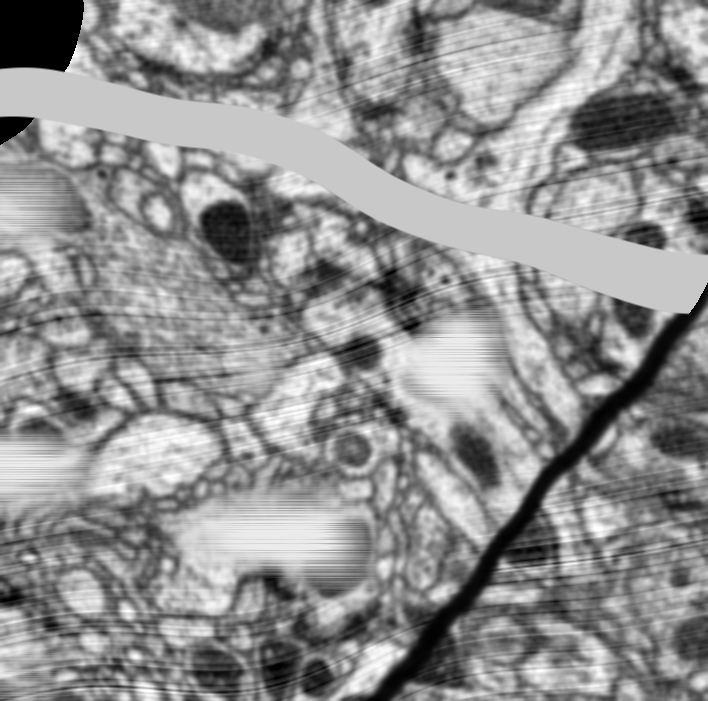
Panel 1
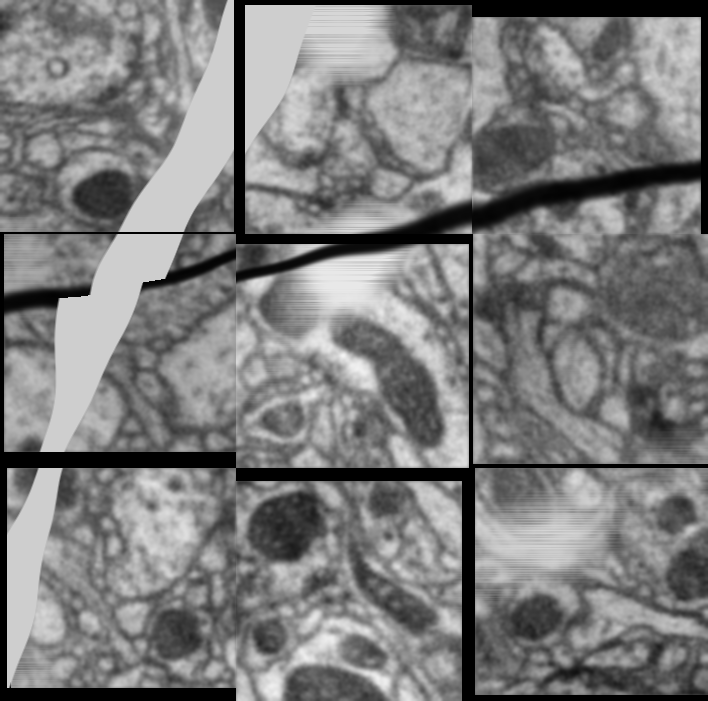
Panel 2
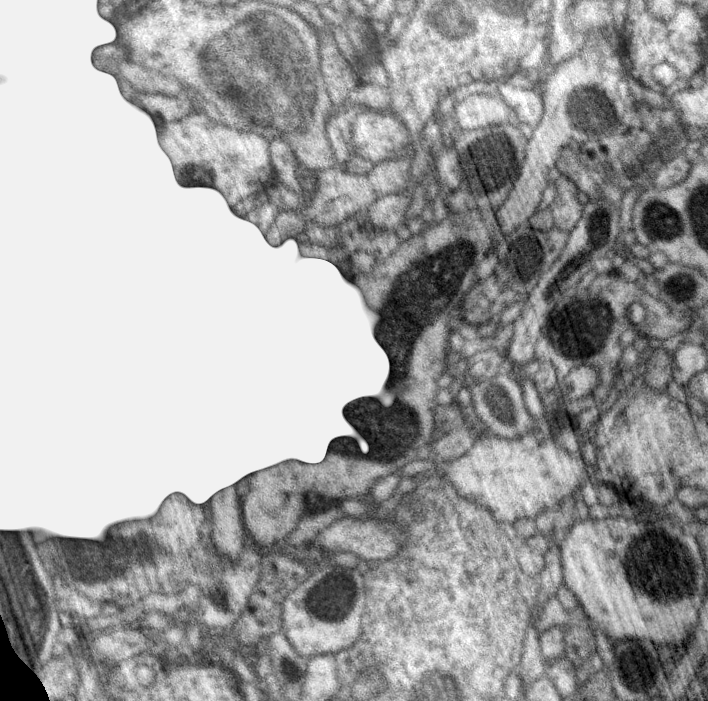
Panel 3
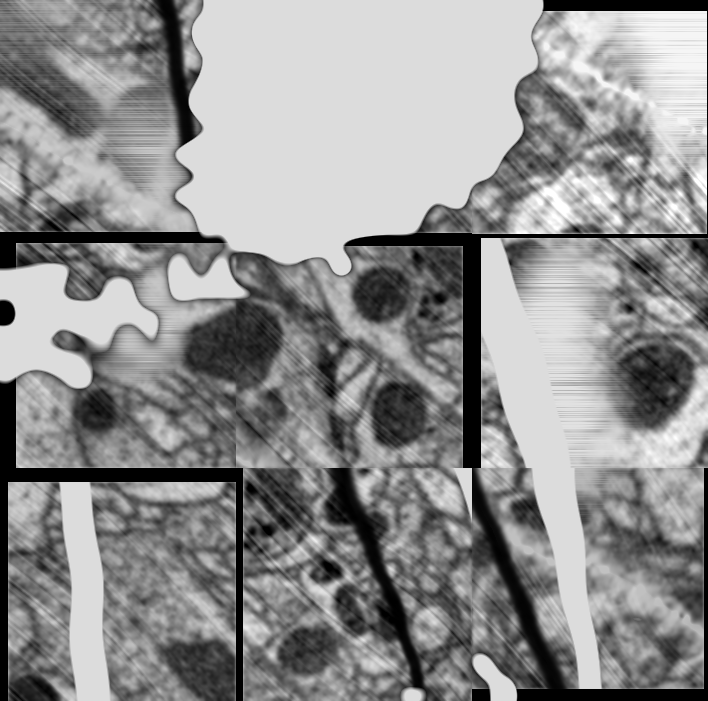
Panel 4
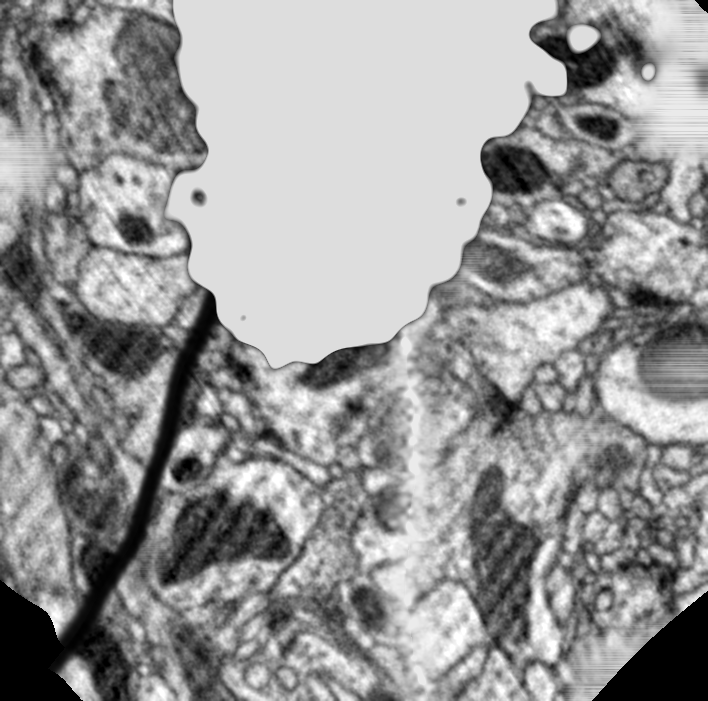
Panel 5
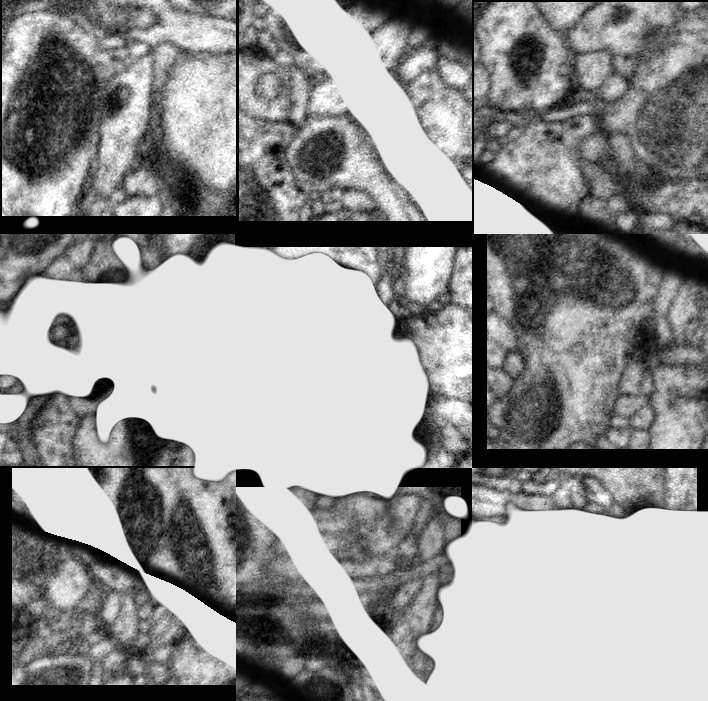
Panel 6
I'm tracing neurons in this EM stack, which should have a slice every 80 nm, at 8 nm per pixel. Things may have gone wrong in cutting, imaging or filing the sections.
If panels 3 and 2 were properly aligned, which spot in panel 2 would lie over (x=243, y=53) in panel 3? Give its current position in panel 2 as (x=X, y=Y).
(x=685, y=276)

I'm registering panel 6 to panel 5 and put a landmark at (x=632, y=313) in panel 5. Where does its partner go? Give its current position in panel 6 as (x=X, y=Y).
(x=401, y=298)

